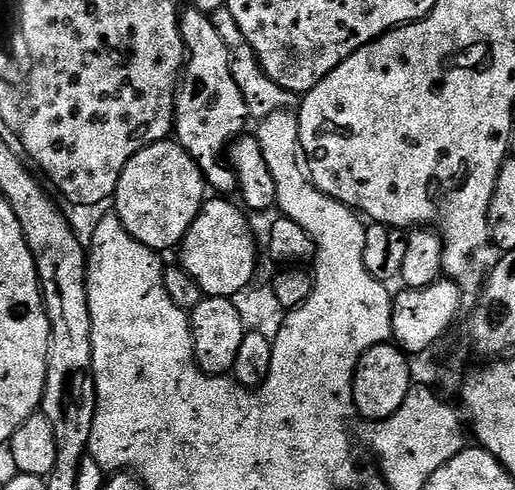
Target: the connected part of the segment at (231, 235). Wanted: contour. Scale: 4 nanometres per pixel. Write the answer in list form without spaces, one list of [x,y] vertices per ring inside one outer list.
[[[212,197],[201,206],[194,224],[190,224],[178,250],[181,258],[179,261],[205,295],[232,299],[239,289],[253,285],[255,278],[252,277],[256,274],[256,242],[244,219],[245,211],[235,201],[228,202],[232,200],[227,197]]]

